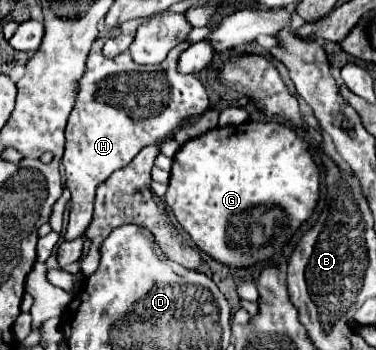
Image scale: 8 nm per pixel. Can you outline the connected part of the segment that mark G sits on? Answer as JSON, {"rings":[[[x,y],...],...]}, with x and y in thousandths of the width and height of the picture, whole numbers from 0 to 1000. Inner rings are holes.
{"rings":[[[652,346],[641,357],[609,357],[609,363],[588,363],[588,369],[577,363],[577,369],[561,369],[561,374],[508,397],[508,403],[497,403],[460,449],[449,540],[439,551],[439,580],[455,591],[476,643],[508,671],[508,683],[524,694],[524,706],[535,717],[545,717],[551,729],[593,746],[598,757],[625,757],[625,763],[662,763],[662,757],[686,749],[689,734],[694,734],[694,746],[715,743],[734,714],[747,711],[779,677],[779,666],[801,649],[801,637],[827,620],[827,609],[843,586],[843,569],[848,569],[848,483],[832,466],[832,443],[822,437],[816,409],[758,357],[684,351],[684,346]]]}

